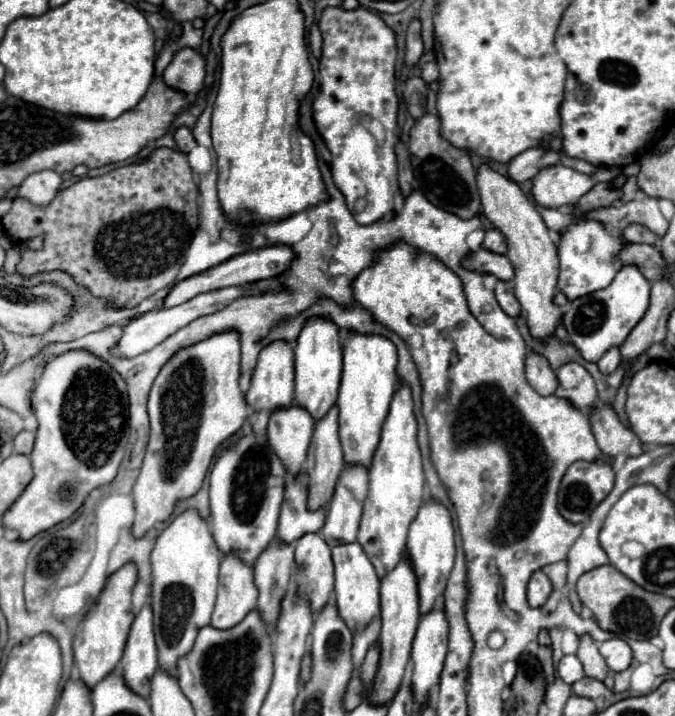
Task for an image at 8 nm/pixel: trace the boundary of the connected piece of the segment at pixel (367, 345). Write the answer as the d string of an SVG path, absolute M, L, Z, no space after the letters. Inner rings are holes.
M350 333L344 343L344 373L338 395L338 423L344 461L364 463L370 469L372 455L380 441L380 431L390 409L390 401L396 391L396 347L378 335L354 335Z

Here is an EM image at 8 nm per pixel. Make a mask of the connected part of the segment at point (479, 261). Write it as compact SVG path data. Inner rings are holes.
M486 249L468 253L464 257L464 269L476 271L476 273L490 273L502 281L510 281L514 277L514 269L512 269L510 261L504 255L498 255L498 253L486 251Z

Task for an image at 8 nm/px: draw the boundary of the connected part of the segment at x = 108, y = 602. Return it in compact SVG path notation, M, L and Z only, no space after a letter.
M128 563L108 579L108 585L102 591L96 607L86 615L86 619L82 621L82 625L74 637L74 643L72 643L74 663L78 669L80 681L88 689L92 689L96 683L100 683L100 679L104 679L106 675L110 675L120 661L120 655L124 651L128 631L130 631L132 619L134 619L134 615L130 613L134 585L136 585L136 567L134 567L134 563Z

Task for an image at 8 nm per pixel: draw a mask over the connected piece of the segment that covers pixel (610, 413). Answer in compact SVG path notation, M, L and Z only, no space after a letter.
M596 405L590 411L590 425L596 437L600 451L608 457L616 457L620 453L628 457L636 457L642 453L642 443L636 433L624 427L612 405Z

